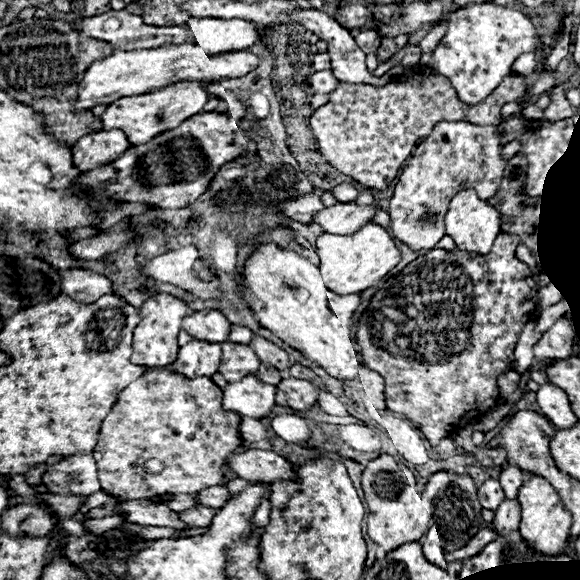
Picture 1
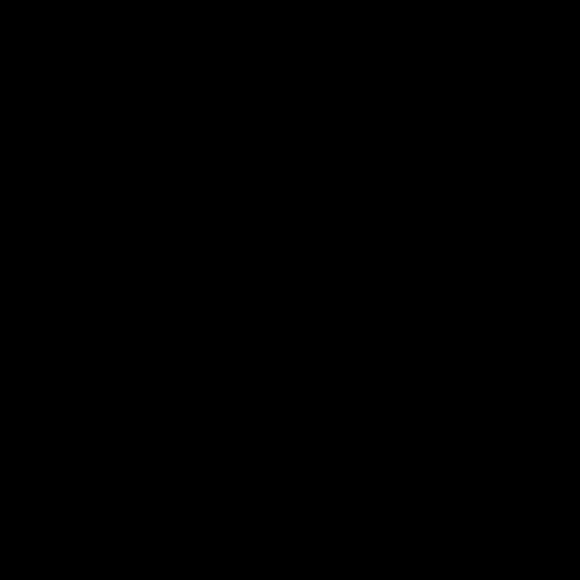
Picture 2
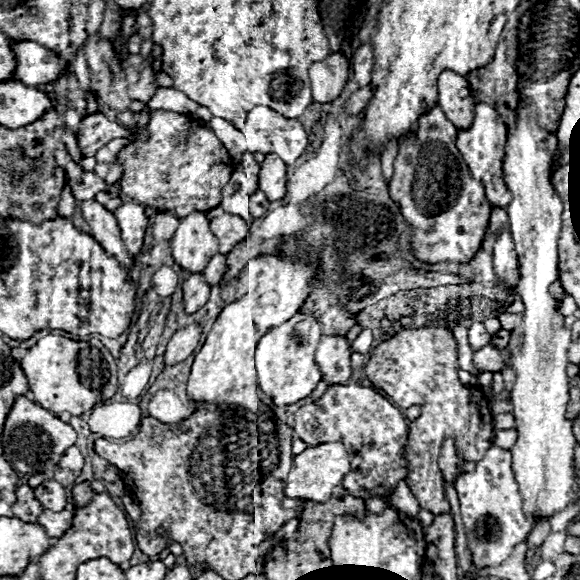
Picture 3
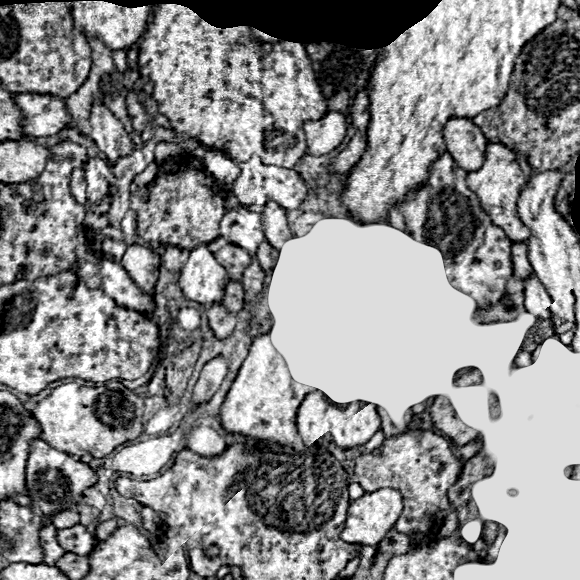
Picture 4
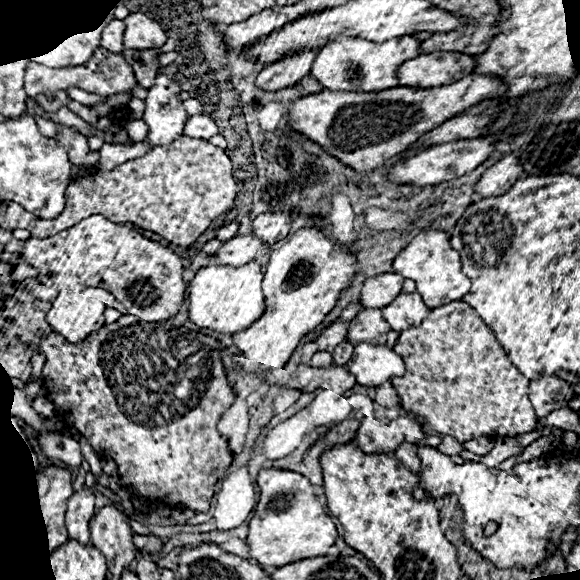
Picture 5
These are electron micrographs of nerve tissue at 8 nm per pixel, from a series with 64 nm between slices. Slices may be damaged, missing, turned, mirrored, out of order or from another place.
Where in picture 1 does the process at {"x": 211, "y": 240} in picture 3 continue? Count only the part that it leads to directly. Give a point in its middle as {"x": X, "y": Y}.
{"x": 254, "y": 396}

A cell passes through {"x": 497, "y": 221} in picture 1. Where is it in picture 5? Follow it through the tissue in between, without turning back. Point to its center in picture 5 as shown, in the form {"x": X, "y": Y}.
{"x": 76, "y": 313}

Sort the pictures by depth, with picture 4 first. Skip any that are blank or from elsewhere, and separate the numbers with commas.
4, 3, 1, 5

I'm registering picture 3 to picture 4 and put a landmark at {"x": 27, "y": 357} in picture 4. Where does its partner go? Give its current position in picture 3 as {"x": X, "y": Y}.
{"x": 14, "y": 298}

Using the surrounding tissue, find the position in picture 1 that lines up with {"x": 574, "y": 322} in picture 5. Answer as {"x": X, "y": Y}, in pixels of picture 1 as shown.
{"x": 26, "y": 428}

